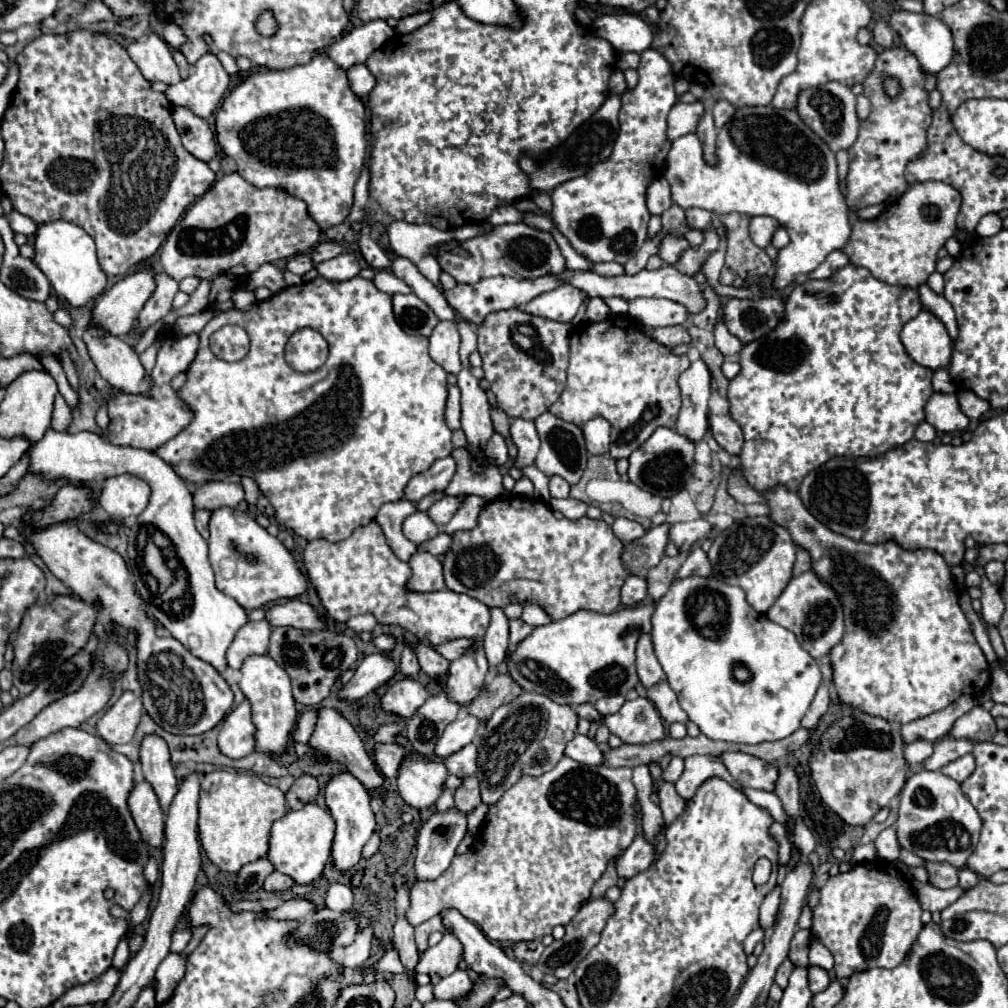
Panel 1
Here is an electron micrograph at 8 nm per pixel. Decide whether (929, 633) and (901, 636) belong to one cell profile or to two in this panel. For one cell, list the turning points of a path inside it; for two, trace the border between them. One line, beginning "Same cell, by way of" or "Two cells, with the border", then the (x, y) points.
Same cell, by way of (915, 632)

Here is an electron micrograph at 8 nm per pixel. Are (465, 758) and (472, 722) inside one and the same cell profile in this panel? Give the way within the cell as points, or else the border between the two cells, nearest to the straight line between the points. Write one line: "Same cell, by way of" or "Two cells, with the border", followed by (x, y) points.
Two cells, with the border (433, 754), (436, 754), (438, 757), (441, 758), (450, 757), (450, 755), (457, 753), (466, 745), (475, 742)

